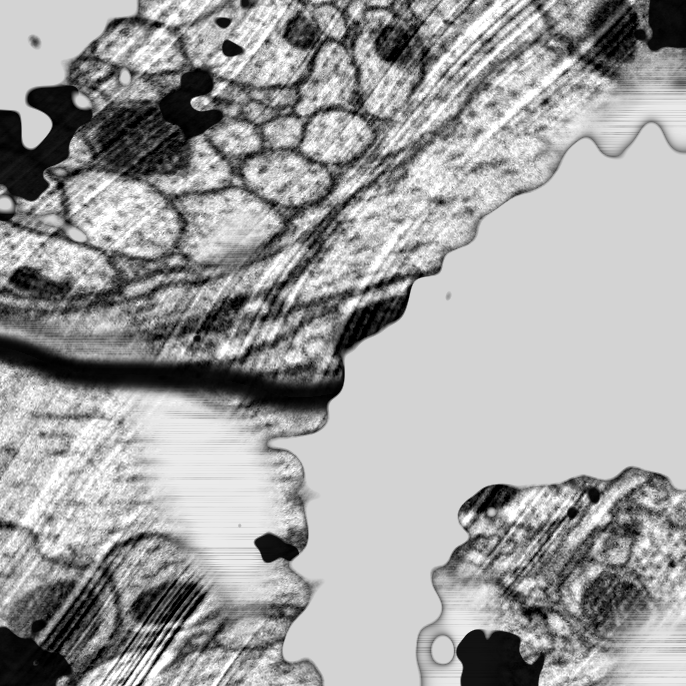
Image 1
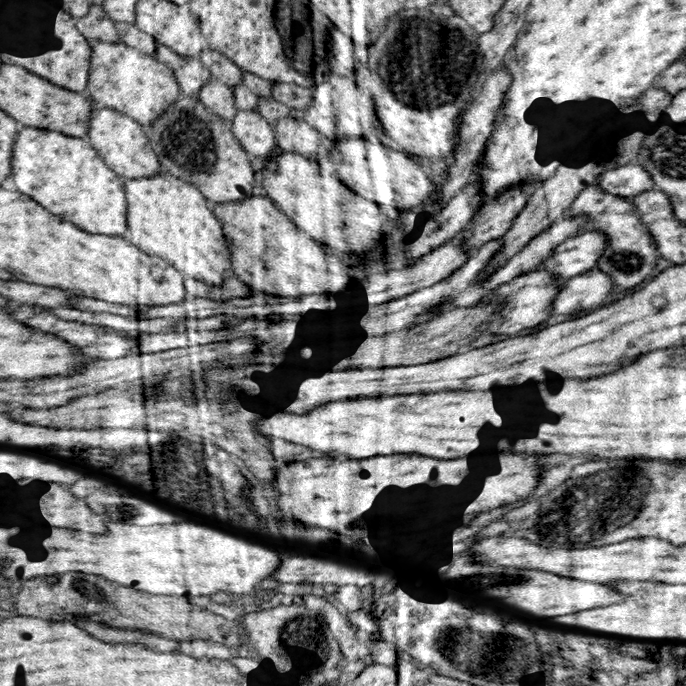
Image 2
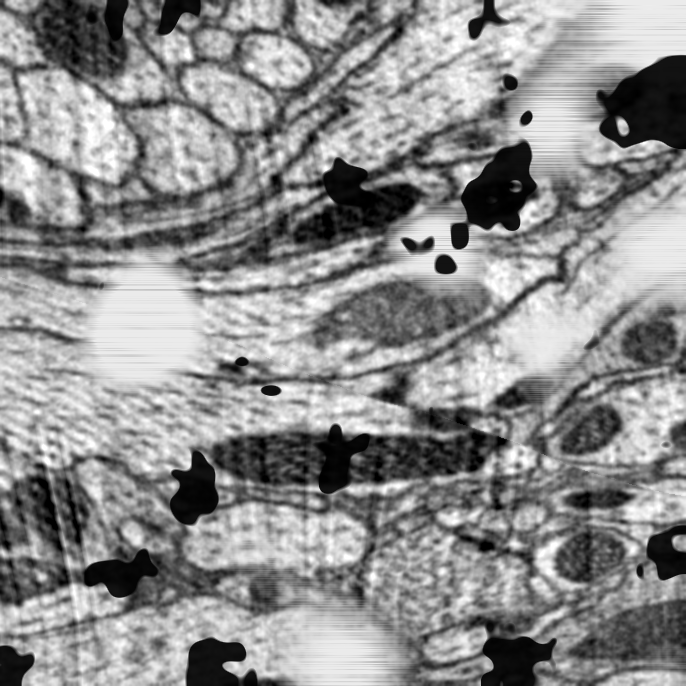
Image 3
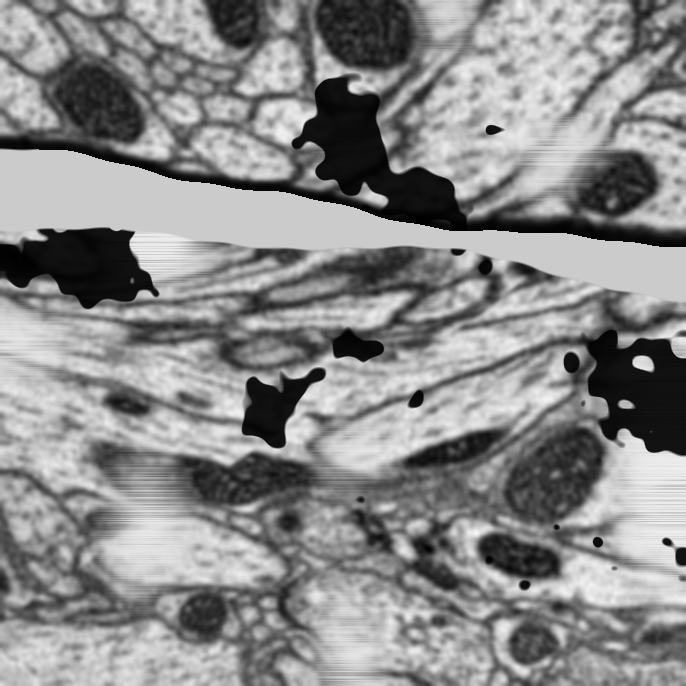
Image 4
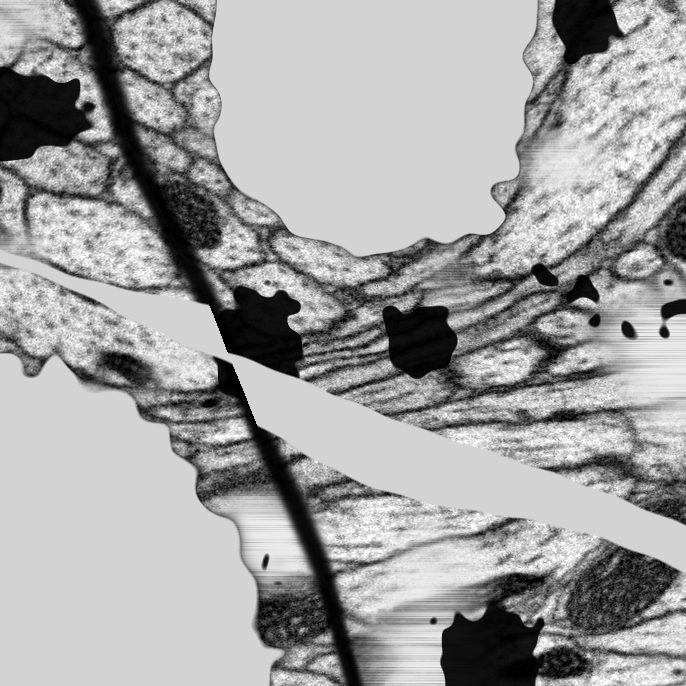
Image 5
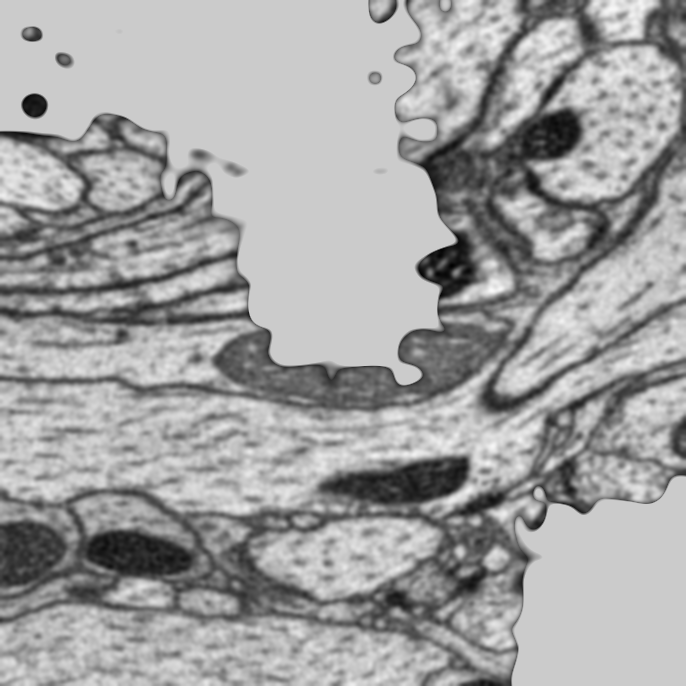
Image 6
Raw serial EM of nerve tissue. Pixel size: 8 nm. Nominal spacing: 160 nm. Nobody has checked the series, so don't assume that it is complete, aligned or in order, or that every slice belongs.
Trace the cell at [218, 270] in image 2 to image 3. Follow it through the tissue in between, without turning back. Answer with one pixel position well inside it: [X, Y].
[64, 117]

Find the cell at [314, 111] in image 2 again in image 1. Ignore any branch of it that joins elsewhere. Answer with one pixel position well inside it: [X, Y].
[332, 79]

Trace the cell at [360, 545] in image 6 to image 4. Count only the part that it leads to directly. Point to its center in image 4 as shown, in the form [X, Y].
[185, 550]

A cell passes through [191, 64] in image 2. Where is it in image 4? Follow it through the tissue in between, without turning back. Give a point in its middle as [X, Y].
[83, 34]

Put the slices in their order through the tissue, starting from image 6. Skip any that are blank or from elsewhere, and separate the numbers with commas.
6, 1, 3, 4, 5, 2

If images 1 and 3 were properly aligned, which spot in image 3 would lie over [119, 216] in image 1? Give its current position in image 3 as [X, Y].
[53, 109]

